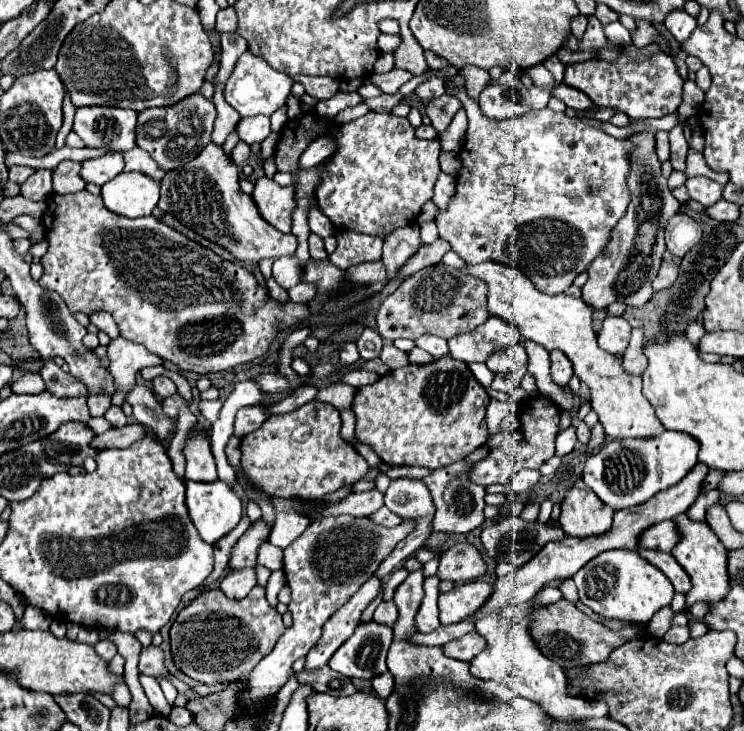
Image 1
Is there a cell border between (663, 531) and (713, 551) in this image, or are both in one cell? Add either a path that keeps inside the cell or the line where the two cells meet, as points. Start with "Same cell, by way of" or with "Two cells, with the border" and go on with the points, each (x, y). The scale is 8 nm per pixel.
Two cells, with the border (672, 553), (673, 547), (676, 547), (677, 543), (680, 543), (681, 540), (680, 531), (679, 529), (677, 529), (677, 522), (673, 521), (673, 519)

